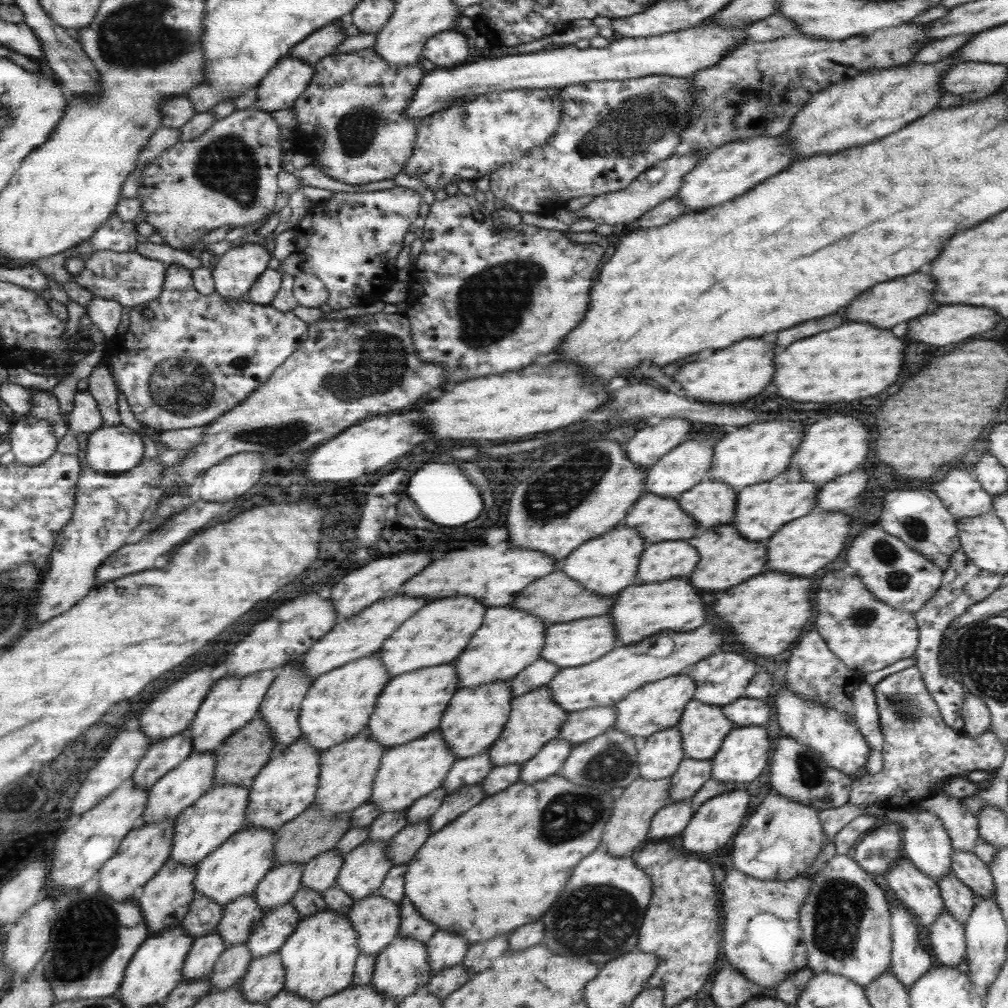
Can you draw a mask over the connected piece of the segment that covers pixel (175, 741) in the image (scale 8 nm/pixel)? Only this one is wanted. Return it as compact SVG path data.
M187 730L151 743L130 776L131 782L147 791L160 776L185 760L192 749Z

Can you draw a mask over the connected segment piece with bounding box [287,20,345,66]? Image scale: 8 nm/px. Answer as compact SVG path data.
M337 20L311 32L301 43L290 48L287 56L298 58L310 66L320 58L332 54L333 50L345 39Z

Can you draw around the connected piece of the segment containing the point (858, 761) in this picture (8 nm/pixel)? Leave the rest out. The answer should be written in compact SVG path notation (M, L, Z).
M785 687L777 690L775 696L775 720L779 725L779 730L782 734L804 744L811 750L819 753L819 756L829 765L829 768L834 768L843 774L854 776L859 768L864 764L868 757L868 749L866 740L863 735L857 730L853 719L848 718L844 712L837 712L835 708L829 708L828 706L821 706L814 700L804 700L800 696L793 694Z

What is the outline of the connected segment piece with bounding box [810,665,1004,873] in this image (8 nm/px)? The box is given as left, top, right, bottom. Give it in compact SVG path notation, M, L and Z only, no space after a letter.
M915 665L887 675L873 686L874 701L878 712L878 725L883 735L882 769L875 774L862 774L853 778L848 801L840 807L818 811L818 820L826 836L826 844L811 863L810 873L819 873L825 863L835 855L834 836L853 818L864 814L867 804L879 802L888 809L906 810L920 800L939 792L940 786L952 776L972 770L992 772L1004 759L1004 747L988 728L977 738L955 732L943 721Z

